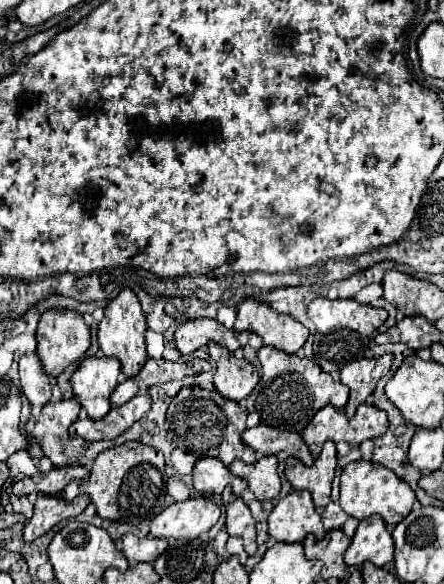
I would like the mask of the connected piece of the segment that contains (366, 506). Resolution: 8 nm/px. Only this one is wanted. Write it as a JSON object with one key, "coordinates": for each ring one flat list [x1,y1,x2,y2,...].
{"coordinates":[[358,460,348,464,342,472,340,506,348,516,356,520,366,520,372,514,378,514,382,516,388,528,394,528,398,522,402,522,410,514,414,502,416,502,416,494,412,492,412,488,404,480,400,480,394,472,390,472,388,468,380,464,374,464,370,460]]}

